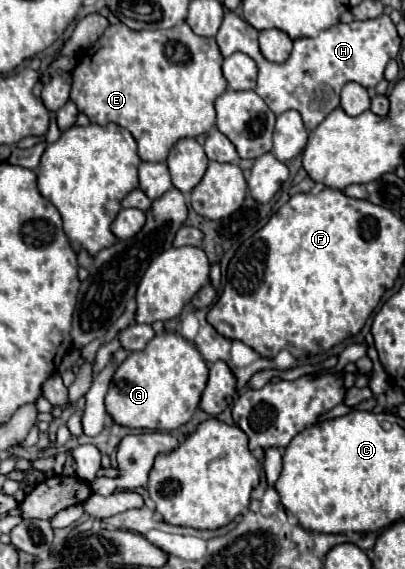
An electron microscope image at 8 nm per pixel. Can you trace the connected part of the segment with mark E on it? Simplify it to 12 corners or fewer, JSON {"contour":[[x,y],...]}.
{"contour":[[110,25],[72,71],[92,123],[144,161],[208,133],[214,37]]}

